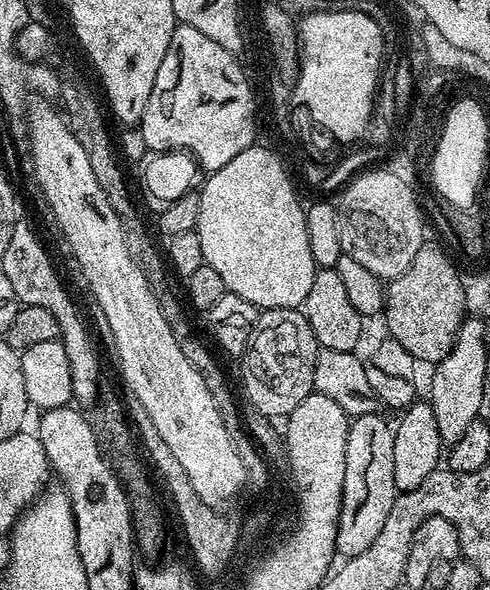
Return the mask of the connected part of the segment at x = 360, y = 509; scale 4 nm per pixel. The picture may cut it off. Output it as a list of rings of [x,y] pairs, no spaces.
[[[377,413],[356,416],[347,433],[341,516],[337,518],[337,555],[345,559],[363,553],[379,537],[383,521],[387,521],[387,513],[391,513],[391,505],[399,494],[395,485],[393,427],[379,416]]]

